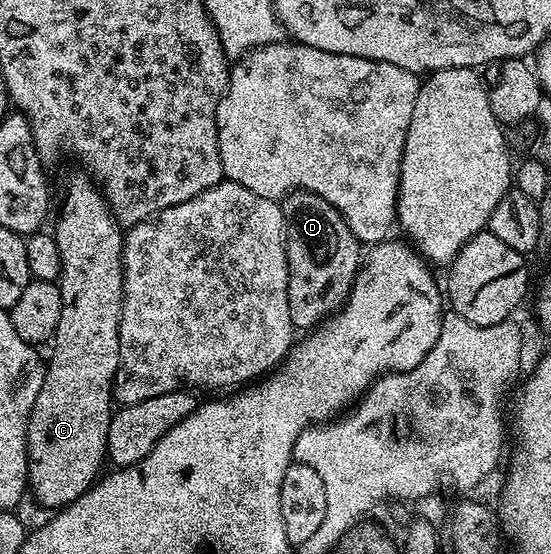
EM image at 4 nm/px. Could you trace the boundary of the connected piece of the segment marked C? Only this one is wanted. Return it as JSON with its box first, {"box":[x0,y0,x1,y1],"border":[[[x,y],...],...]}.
{"box":[28,174,124,509],"border":[[[79,174],[70,176],[68,184],[64,187],[64,200],[60,203],[60,216],[57,217],[56,228],[54,228],[56,244],[62,257],[62,269],[58,280],[60,296],[62,297],[62,317],[58,317],[58,329],[50,343],[52,356],[47,356],[46,359],[42,389],[38,389],[34,409],[28,418],[28,486],[30,495],[33,495],[42,506],[52,507],[51,509],[65,507],[67,503],[73,503],[75,499],[82,497],[82,493],[90,490],[101,474],[100,466],[105,466],[110,421],[114,410],[116,370],[120,367],[120,314],[122,313],[122,301],[124,300],[124,235],[120,224],[116,222],[112,214],[112,208],[108,206],[108,201],[104,198],[104,192],[87,174]]]}

